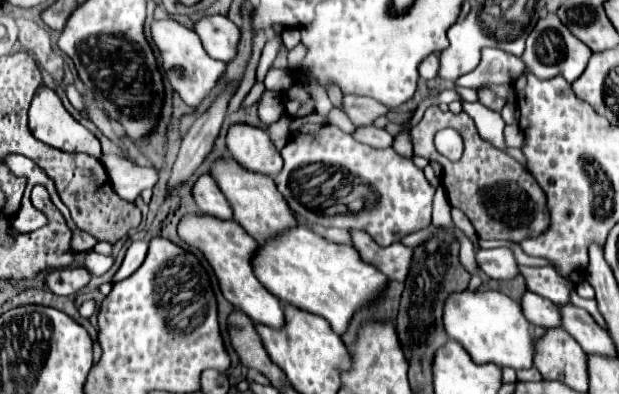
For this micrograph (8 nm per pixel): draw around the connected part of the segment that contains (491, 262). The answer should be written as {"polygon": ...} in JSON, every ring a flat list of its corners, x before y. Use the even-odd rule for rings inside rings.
{"polygon":[[511,248,479,250,477,264,493,280,511,280,519,274,519,266]]}

